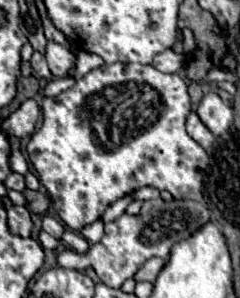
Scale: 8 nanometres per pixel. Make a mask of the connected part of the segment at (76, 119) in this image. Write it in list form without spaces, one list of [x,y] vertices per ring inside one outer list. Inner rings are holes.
[[[116,62],[100,66],[58,96],[44,98],[44,120],[28,142],[28,158],[62,222],[72,230],[80,230],[100,220],[104,210],[118,198],[142,186],[168,190],[174,200],[202,200],[202,178],[208,166],[208,154],[186,132],[188,112],[190,96],[186,82],[178,74],[162,74],[154,66],[142,64]]]

